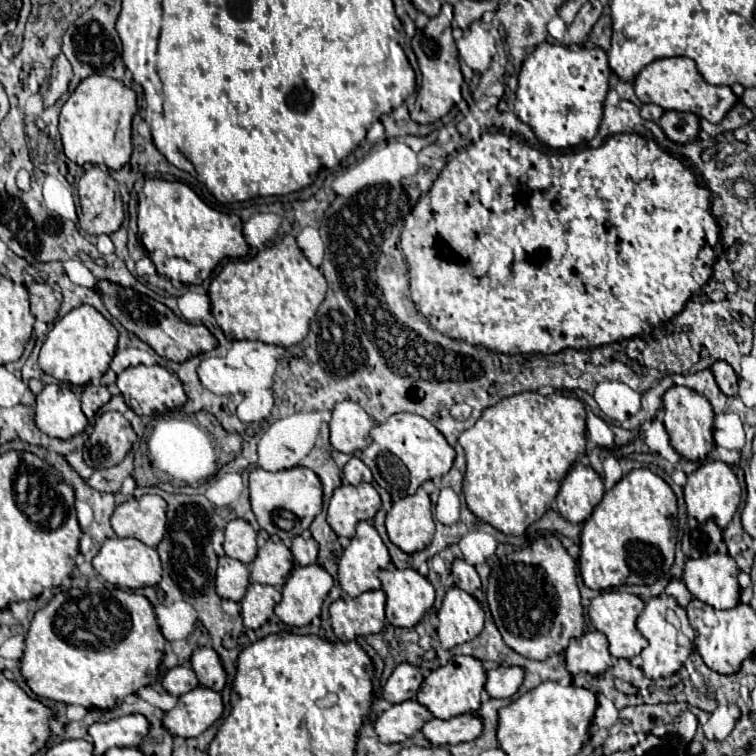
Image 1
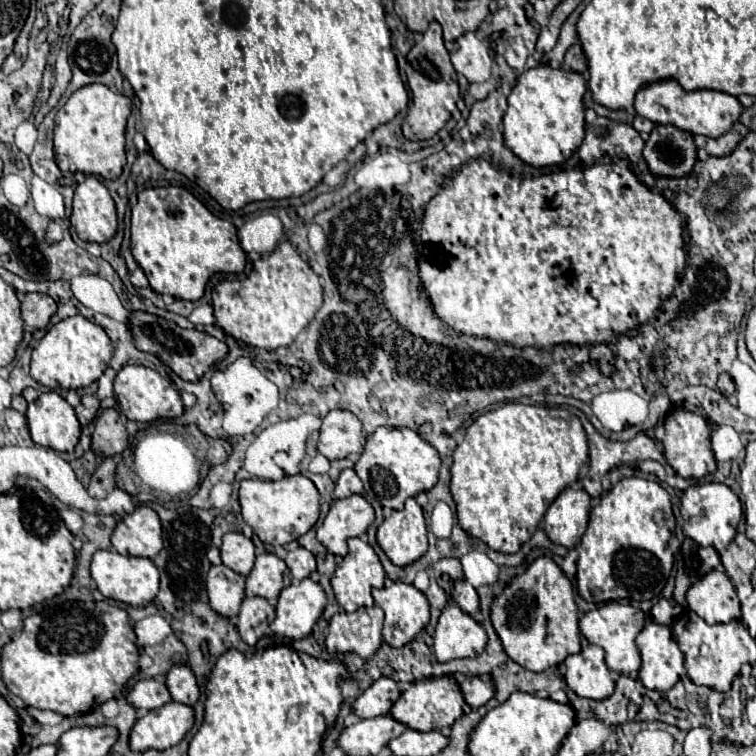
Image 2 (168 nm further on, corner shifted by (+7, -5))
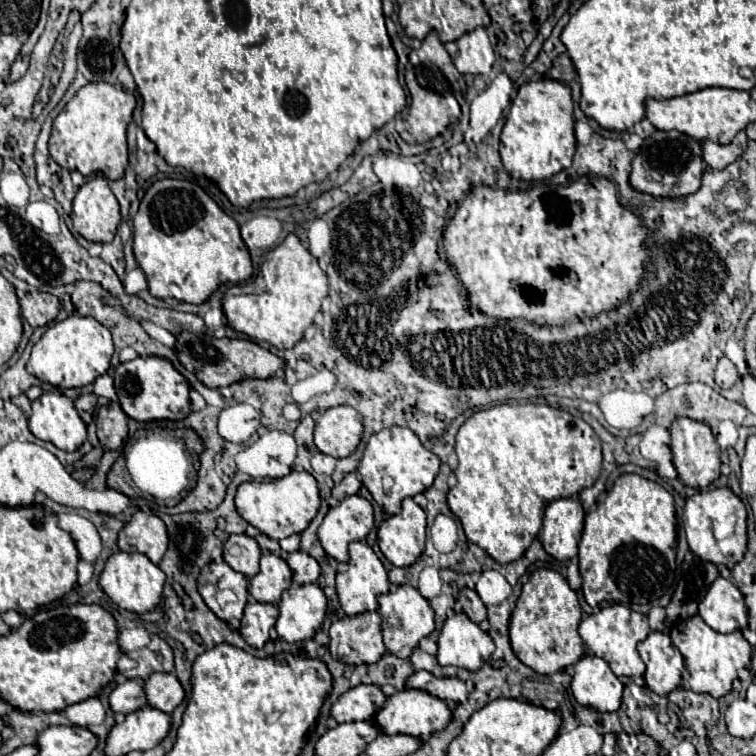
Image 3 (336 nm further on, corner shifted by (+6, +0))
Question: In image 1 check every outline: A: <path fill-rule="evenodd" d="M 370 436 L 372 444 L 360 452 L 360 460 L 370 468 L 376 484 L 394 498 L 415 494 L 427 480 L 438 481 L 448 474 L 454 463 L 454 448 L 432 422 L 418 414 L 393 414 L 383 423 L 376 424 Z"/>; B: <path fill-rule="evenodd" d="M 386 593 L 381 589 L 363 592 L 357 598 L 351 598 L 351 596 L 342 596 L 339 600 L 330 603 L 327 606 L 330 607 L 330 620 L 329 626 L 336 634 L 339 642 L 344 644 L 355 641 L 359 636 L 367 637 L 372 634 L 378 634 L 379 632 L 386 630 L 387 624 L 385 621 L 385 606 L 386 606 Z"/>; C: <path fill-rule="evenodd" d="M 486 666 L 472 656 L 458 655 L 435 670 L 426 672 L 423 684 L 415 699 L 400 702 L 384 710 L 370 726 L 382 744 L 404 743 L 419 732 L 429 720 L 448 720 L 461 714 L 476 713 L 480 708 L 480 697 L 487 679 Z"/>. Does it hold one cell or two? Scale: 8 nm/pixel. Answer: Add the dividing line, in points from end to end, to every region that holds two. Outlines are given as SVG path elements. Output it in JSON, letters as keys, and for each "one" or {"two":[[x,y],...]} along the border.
{"A":"one","B":"one","C":{"two":[[414,699],[421,703],[434,718]]}}

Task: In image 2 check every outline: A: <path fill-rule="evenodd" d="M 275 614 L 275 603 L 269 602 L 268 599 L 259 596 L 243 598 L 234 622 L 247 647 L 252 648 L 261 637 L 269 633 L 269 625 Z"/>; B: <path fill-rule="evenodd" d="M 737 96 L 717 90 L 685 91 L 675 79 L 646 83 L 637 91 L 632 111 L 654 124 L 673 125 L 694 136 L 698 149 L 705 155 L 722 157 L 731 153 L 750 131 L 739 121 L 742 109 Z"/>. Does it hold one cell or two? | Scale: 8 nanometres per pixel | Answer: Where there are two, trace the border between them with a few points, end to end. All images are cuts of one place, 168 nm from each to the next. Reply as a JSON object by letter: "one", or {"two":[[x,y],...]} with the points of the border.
{"A":"one","B":{"two":[[738,121],[719,136],[713,137],[697,133],[694,136]]}}

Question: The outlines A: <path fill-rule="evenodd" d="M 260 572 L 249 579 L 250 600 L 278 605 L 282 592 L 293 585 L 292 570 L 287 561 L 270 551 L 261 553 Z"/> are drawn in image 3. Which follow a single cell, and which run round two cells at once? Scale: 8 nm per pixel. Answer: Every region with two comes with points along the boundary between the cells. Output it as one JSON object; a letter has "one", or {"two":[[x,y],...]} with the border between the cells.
{"A":"one"}

